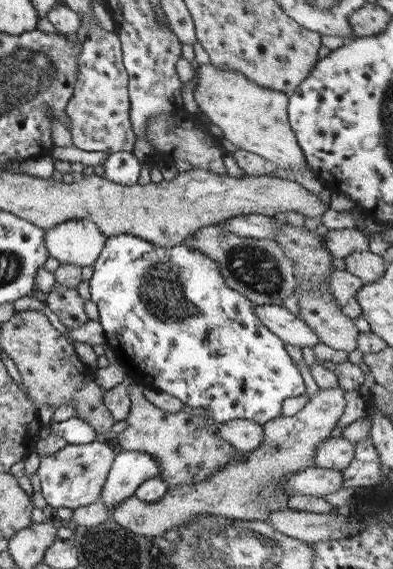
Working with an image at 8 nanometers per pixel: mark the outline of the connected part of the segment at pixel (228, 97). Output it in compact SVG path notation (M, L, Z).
M210 63L199 65L194 99L202 117L208 116L210 122L222 130L222 138L232 142L238 149L254 153L279 169L290 170L292 179L296 171L312 171L291 129L287 111L288 94L266 89L238 71L220 70Z

